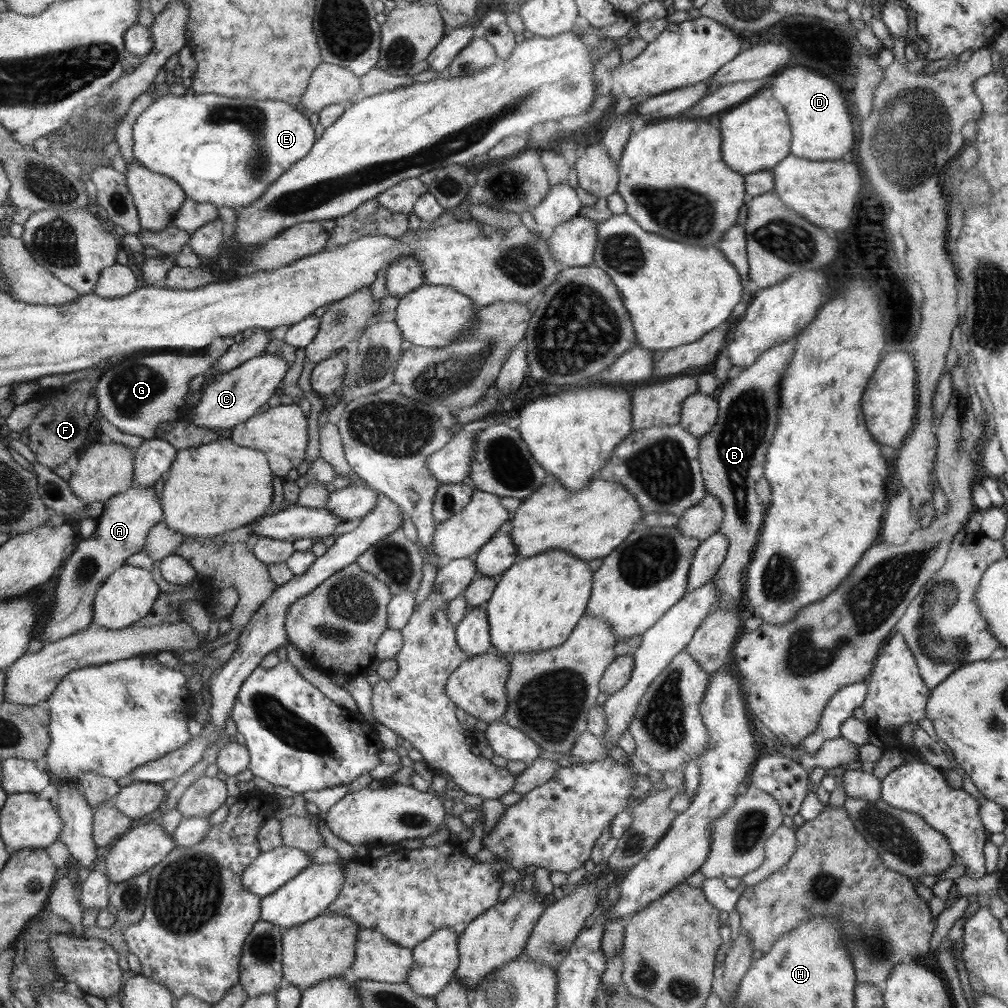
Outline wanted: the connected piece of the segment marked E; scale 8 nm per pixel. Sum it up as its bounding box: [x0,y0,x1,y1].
[133,93,316,209]

